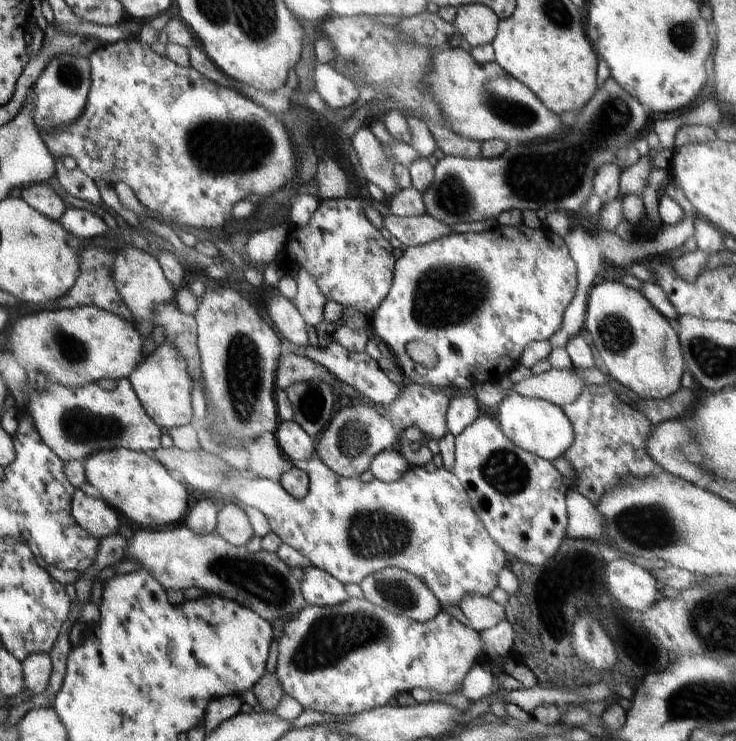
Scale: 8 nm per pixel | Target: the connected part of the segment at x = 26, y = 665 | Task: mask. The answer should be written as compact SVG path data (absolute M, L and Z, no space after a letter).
M33 653L21 661L25 695L42 694L50 681L53 665L48 653Z

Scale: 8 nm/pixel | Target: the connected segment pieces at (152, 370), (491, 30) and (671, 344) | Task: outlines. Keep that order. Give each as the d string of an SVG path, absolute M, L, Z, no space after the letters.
M165 341L150 356L142 359L128 379L146 414L162 430L196 424L191 402L193 384L188 376L187 364L170 342Z
M473 3L456 8L454 26L472 47L491 44L500 20L484 4Z
M604 281L588 290L585 327L592 336L593 348L600 367L640 398L668 398L681 388L686 369L682 346L677 333L667 319L639 292L624 286L622 282Z

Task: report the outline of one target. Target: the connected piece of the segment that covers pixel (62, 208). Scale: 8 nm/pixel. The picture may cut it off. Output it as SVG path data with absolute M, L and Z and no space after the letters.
M42 183L25 187L21 200L54 222L60 221L67 210L62 198L49 185Z

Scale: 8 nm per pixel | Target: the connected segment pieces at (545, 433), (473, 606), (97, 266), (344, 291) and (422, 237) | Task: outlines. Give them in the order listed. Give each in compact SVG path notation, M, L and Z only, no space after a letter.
M507 390L504 400L493 415L496 417L502 432L506 438L510 438L513 444L520 446L523 450L536 454L543 460L553 462L564 456L564 452L574 442L574 428L568 416L564 414L561 407L555 406L546 400L538 398L522 397L518 392Z
M469 594L458 604L464 616L468 618L470 627L477 632L494 628L500 622L507 621L505 608L496 604L490 596Z
M86 242L82 252L80 252L79 274L74 282L74 286L64 294L62 298L54 300L56 307L59 309L72 309L82 306L96 306L97 308L106 310L111 314L116 314L120 318L124 318L126 322L133 324L132 312L128 310L128 306L124 304L124 300L120 298L120 294L116 292L116 282L112 280L112 260L114 260L113 246L106 246L106 250L88 246Z
M344 198L320 201L318 210L312 214L308 226L291 228L288 240L281 251L283 260L291 268L303 270L316 283L325 301L334 301L345 308L354 308L368 319L374 310L387 298L394 278L395 263L393 248L364 215L362 198Z
M386 214L381 217L386 230L407 247L434 242L438 238L452 234L450 226L428 215L394 216L394 214Z

